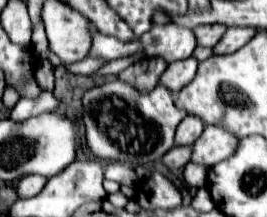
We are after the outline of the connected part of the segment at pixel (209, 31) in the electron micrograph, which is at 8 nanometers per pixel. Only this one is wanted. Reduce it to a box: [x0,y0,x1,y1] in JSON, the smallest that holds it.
[193,24,227,48]

